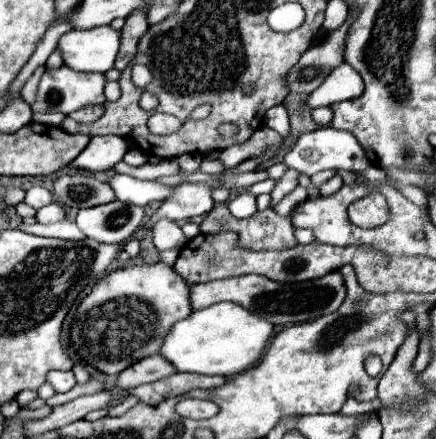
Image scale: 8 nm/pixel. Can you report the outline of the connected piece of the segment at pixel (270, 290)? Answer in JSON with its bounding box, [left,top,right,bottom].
[189,272,345,326]

